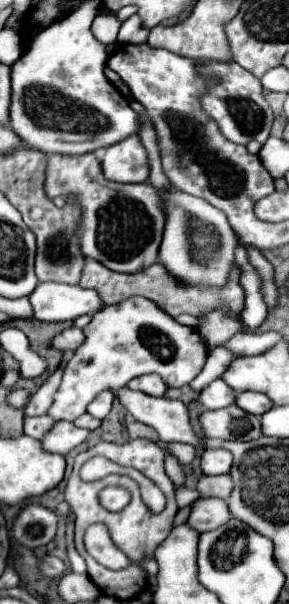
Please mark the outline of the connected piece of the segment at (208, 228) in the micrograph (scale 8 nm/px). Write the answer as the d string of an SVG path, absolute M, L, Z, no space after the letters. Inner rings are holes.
M175 187L159 191L159 195L167 211L163 241L159 245L159 263L163 263L171 277L187 285L223 287L235 265L235 247L239 245L225 213L215 209L211 203Z

